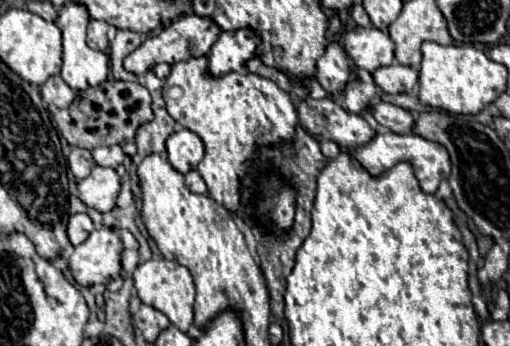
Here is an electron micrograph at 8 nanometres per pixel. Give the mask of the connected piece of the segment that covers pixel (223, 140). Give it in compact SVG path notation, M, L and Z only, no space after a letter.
M206 56L172 64L164 84L168 114L204 142L206 154L198 164L198 172L208 186L208 194L228 210L238 210L238 178L248 170L244 162L254 156L254 148L294 136L298 114L290 96L278 88L274 80L266 80L252 72L228 72L214 78L208 72Z

